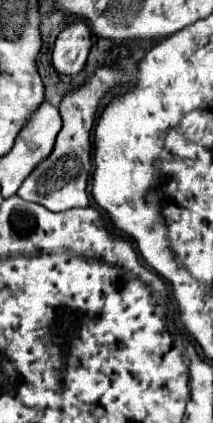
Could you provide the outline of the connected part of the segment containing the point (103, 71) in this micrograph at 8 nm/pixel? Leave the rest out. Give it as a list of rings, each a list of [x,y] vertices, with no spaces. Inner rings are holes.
[[[99,68],[77,92],[63,98],[59,104],[59,112],[63,118],[63,128],[57,136],[55,148],[51,156],[35,168],[35,172],[21,184],[19,196],[27,202],[35,202],[45,206],[51,212],[63,212],[69,208],[83,208],[89,204],[87,198],[87,178],[91,172],[91,138],[89,132],[93,128],[93,118],[101,96],[113,88],[115,84],[123,82],[123,76],[111,68]]]

